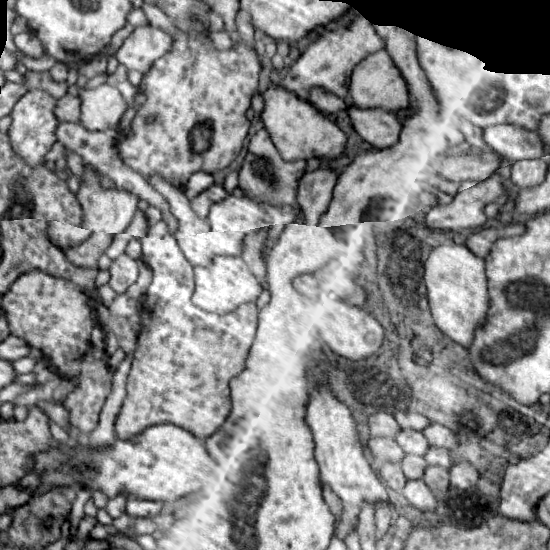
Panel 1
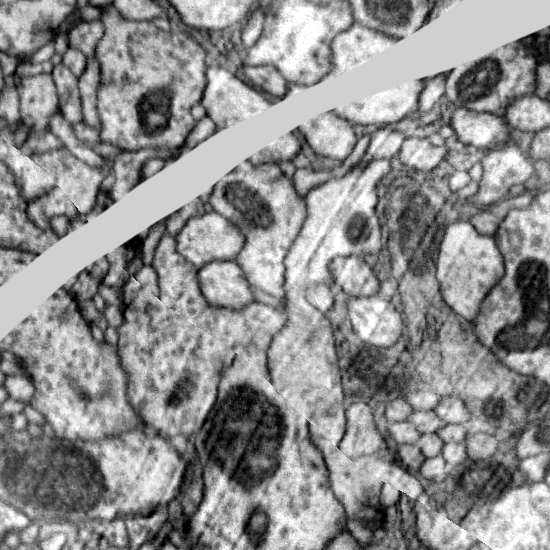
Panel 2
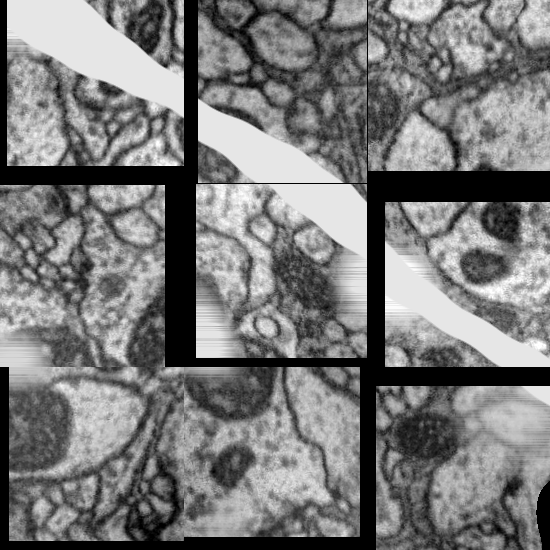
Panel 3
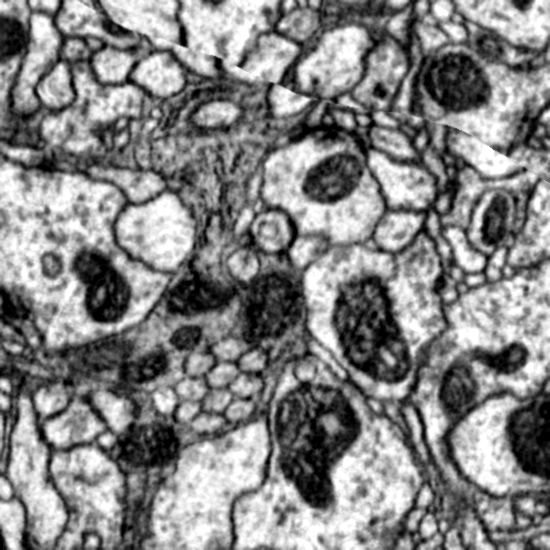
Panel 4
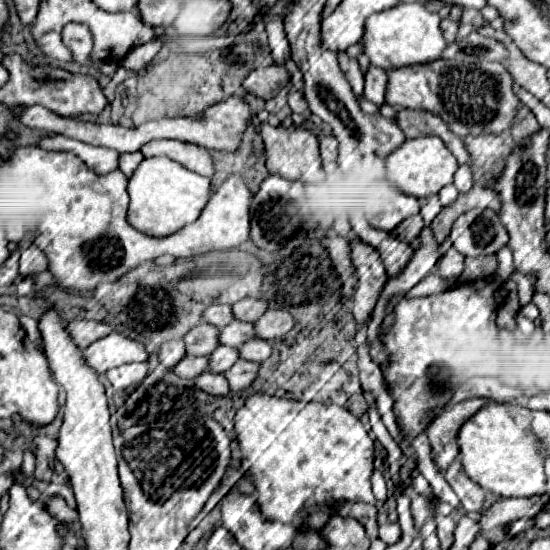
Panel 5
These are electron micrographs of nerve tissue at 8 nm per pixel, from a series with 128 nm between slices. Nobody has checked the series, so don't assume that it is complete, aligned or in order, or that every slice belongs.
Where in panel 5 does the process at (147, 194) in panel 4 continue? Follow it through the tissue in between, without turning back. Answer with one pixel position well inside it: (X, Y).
(197, 159)

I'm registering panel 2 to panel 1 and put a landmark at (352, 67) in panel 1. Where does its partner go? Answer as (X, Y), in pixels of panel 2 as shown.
(302, 58)

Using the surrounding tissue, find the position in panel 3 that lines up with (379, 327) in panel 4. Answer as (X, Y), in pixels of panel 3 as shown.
(156, 305)

